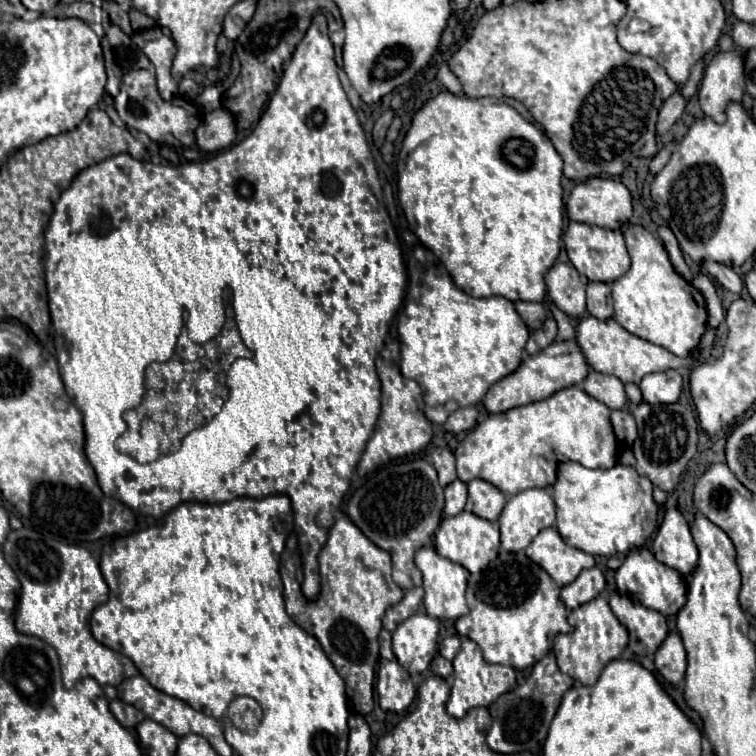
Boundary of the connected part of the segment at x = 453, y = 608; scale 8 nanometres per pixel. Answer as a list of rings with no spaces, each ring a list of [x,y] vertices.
[[[422,546],[416,550],[416,566],[422,572],[424,578],[424,608],[430,616],[436,616],[440,620],[452,618],[456,620],[458,616],[464,616],[468,612],[466,606],[466,580],[468,580],[468,570],[462,568],[460,564],[454,564],[452,560],[440,556],[434,546]]]

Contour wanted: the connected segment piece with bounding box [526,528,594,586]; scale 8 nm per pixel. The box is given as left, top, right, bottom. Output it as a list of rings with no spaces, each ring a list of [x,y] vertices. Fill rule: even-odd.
[[[544,528],[526,548],[526,556],[540,564],[558,586],[570,584],[582,570],[594,566],[594,556],[568,546],[554,528]]]

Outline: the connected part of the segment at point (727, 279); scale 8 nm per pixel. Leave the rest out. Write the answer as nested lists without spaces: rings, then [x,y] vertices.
[[[704,262],[702,264],[710,276],[714,276],[726,290],[734,292],[734,294],[740,294],[744,290],[744,282],[742,278],[730,268],[730,266],[724,266],[724,264],[716,264],[716,262]]]

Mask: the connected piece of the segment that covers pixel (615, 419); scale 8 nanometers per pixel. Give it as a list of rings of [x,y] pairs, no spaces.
[[[614,410],[612,412],[612,426],[614,426],[616,438],[618,440],[624,440],[628,446],[632,446],[632,442],[638,436],[634,416],[628,410]]]

